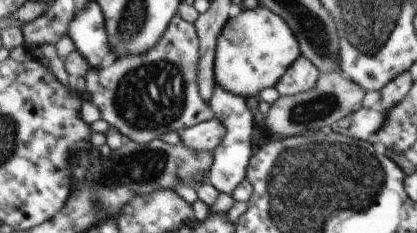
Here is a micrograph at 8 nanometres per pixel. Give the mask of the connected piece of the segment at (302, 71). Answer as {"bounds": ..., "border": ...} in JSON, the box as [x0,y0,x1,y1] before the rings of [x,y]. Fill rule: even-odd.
{"bounds":[275,56,319,96],"border":[[[303,56],[298,57],[286,69],[275,88],[280,96],[292,96],[312,90],[316,86],[319,73],[319,70],[308,59]]]}

